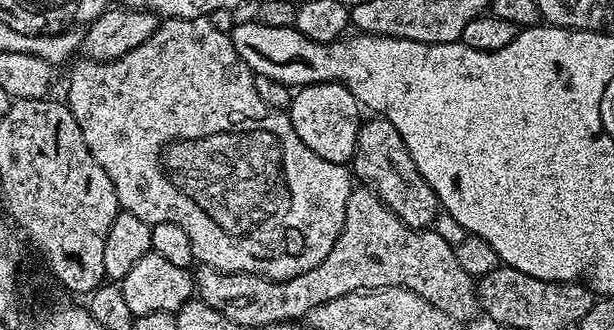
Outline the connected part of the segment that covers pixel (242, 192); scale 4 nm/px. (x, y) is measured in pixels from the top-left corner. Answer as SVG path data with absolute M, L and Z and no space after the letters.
M207 17L164 18L153 37L149 37L145 45L137 45L137 49L125 53L125 57L117 57L108 63L88 58L82 62L71 71L65 102L71 108L73 117L77 117L77 125L81 125L81 137L85 137L85 145L89 145L93 161L97 161L97 165L109 173L109 181L113 181L122 210L133 213L133 217L141 217L141 221L149 224L173 221L173 225L181 225L193 245L196 260L204 267L215 267L219 271L245 271L249 275L263 275L267 279L292 279L301 273L309 273L311 267L321 265L321 261L329 257L329 249L333 249L345 225L345 205L349 205L353 190L352 172L342 163L317 157L317 153L313 153L313 149L309 149L301 137L297 137L290 114L278 107L265 105L265 101L257 97L256 74L245 61L241 61L228 32L213 29Z

